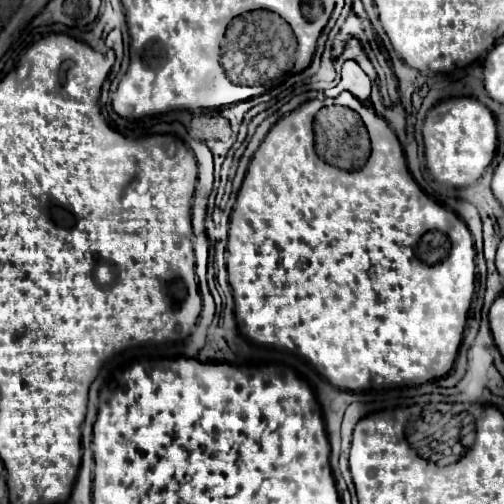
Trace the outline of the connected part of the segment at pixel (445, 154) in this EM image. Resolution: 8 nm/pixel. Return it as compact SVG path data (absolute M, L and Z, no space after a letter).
M455 97L437 103L423 125L425 159L431 177L453 187L473 185L493 161L497 148L497 125L493 113L473 97Z

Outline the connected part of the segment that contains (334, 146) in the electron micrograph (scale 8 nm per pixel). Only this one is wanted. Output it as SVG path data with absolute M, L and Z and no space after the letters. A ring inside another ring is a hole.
M343 91L343 93L341 93L339 97L335 97L333 101L335 101L335 103L343 103L343 105L347 105L347 107L351 107L351 109L355 109L355 111L363 117L363 121L361 121L361 117L359 117L355 111L351 111L351 109L347 109L347 107L341 107L341 105L335 105L335 107L323 109L323 123L315 123L315 147L313 147L313 133L311 133L313 117L315 117L315 113L317 113L323 105L327 105L327 103L325 103L325 101L319 101L319 99L307 101L307 103L303 103L301 107L297 107L295 111L291 111L289 115L281 117L281 119L271 127L271 131L267 133L267 137L263 139L263 143L259 145L259 149L255 151L255 155L253 155L253 159L251 159L251 163L249 163L247 175L245 175L243 185L241 185L241 189L239 189L239 195L237 195L237 203L235 203L235 207L233 207L233 211L231 211L231 217L229 217L229 243L227 243L227 277L229 277L229 285L231 285L231 289L233 289L237 327L239 327L239 331L241 331L243 337L253 339L253 341L257 341L257 343L263 343L263 345L275 345L275 347L285 347L285 349L295 349L297 353L301 353L303 357L307 357L307 359L309 359L309 361L319 369L319 373L321 373L321 375L323 375L331 385L335 385L335 387L339 387L339 389L345 389L345 391L359 391L359 389L367 389L369 385L373 387L373 385L383 385L383 383L403 383L403 381L415 381L417 385L421 385L421 383L427 383L427 381L431 381L431 379L439 379L439 377L447 375L447 373L451 371L451 367L453 367L455 355L457 355L459 345L461 345L463 339L463 332L467 321L467 311L470 309L473 299L473 291L475 291L475 249L473 249L473 237L471 237L467 225L465 225L465 223L463 223L463 221L461 221L453 211L435 201L432 197L426 194L417 183L415 183L415 179L411 177L411 173L409 173L409 169L407 169L407 161L405 161L405 155L403 155L403 149L401 149L401 143L399 143L397 135L393 133L393 129L389 127L389 123L387 123L381 115L377 115L371 107L367 107L365 103L361 103L357 97L353 97L353 95L347 93L347 91ZM423 235L425 235L425 239L423 239L423 243L421 243L419 249L417 249L419 257L423 257L427 263L435 263L435 261L439 261L439 259L445 257L445 251L449 251L449 254L445 259L443 259L443 261L439 261L439 263L435 263L435 265L427 265L427 263L423 263L423 261L419 261L419 259L415 257L415 245L419 243L419 239L421 239Z

